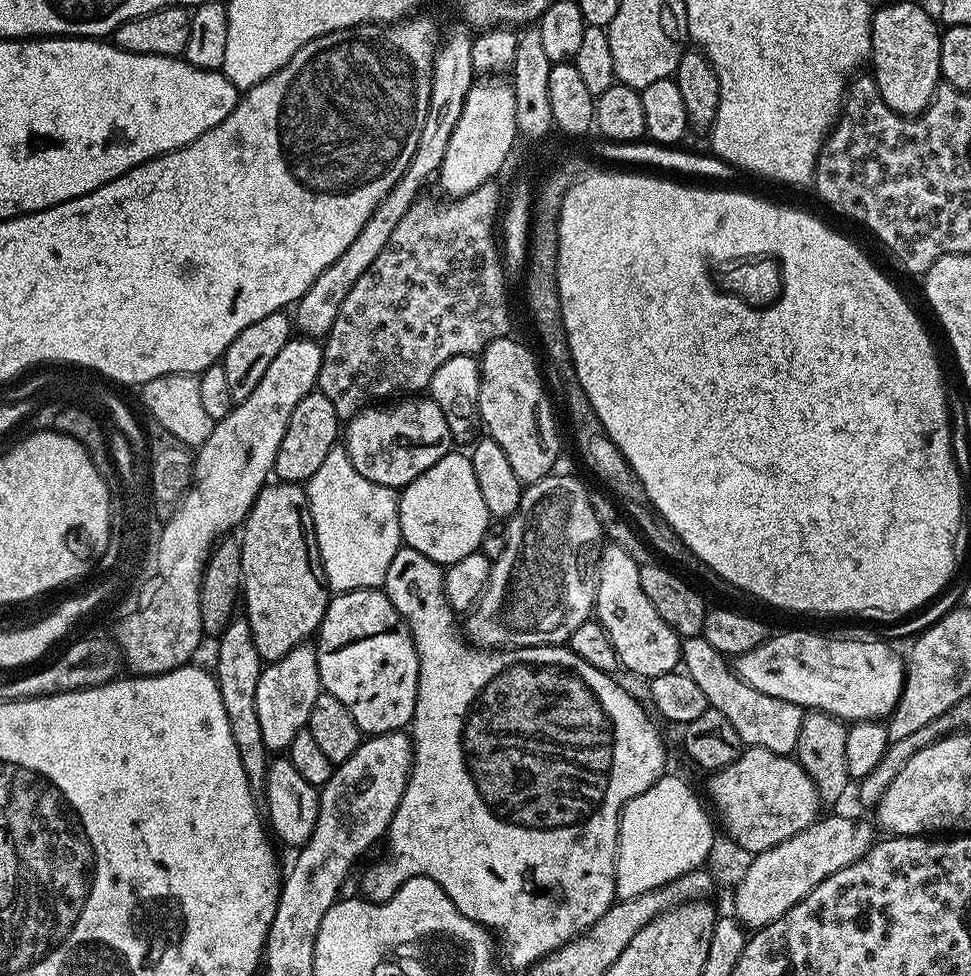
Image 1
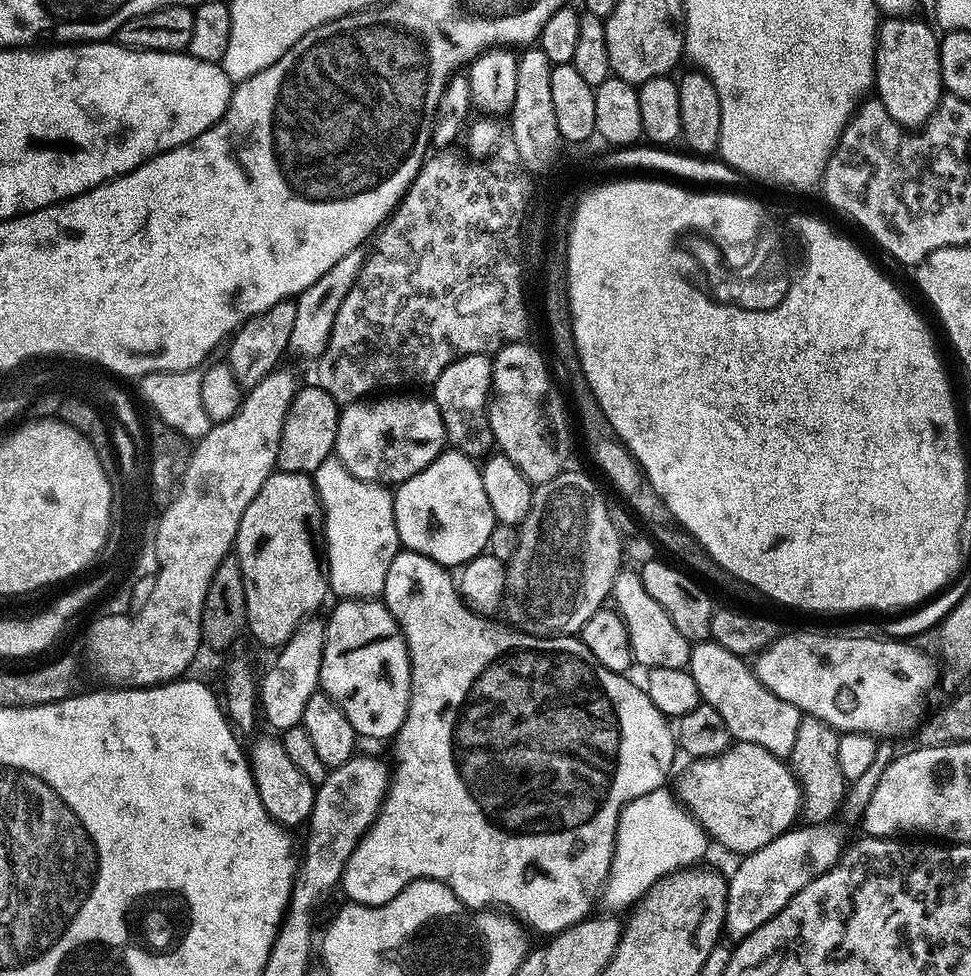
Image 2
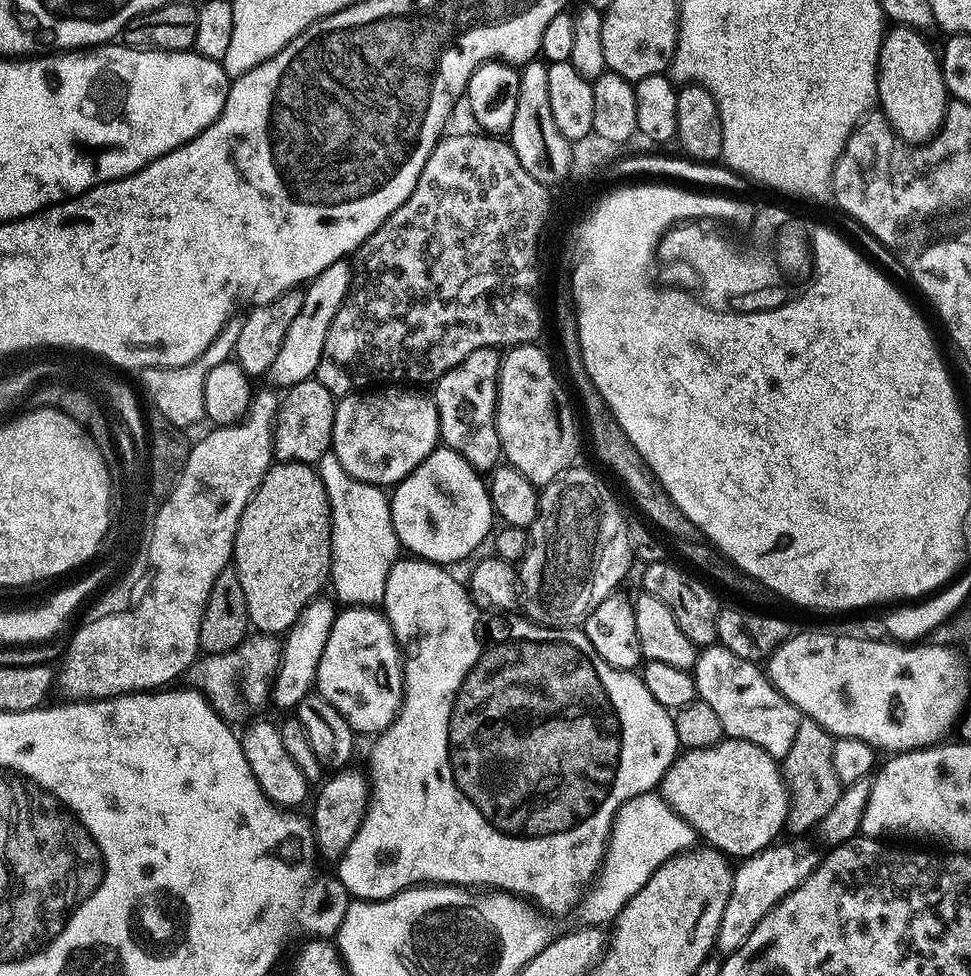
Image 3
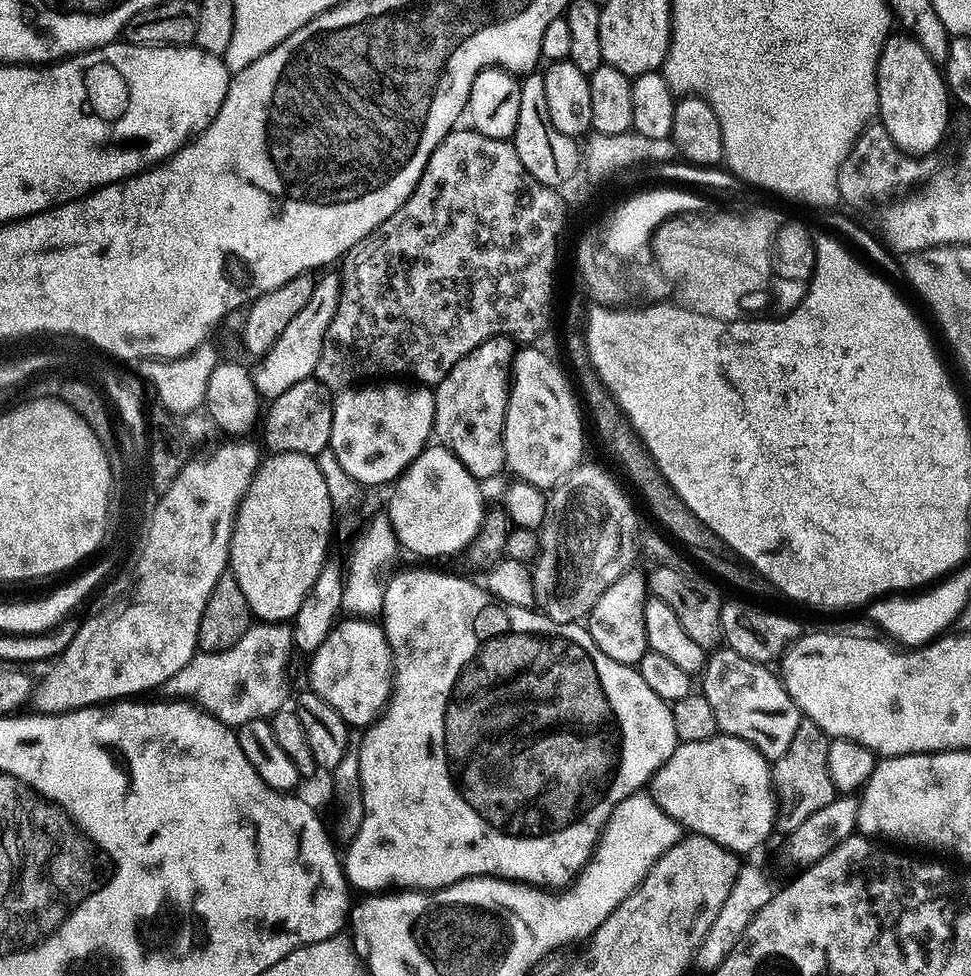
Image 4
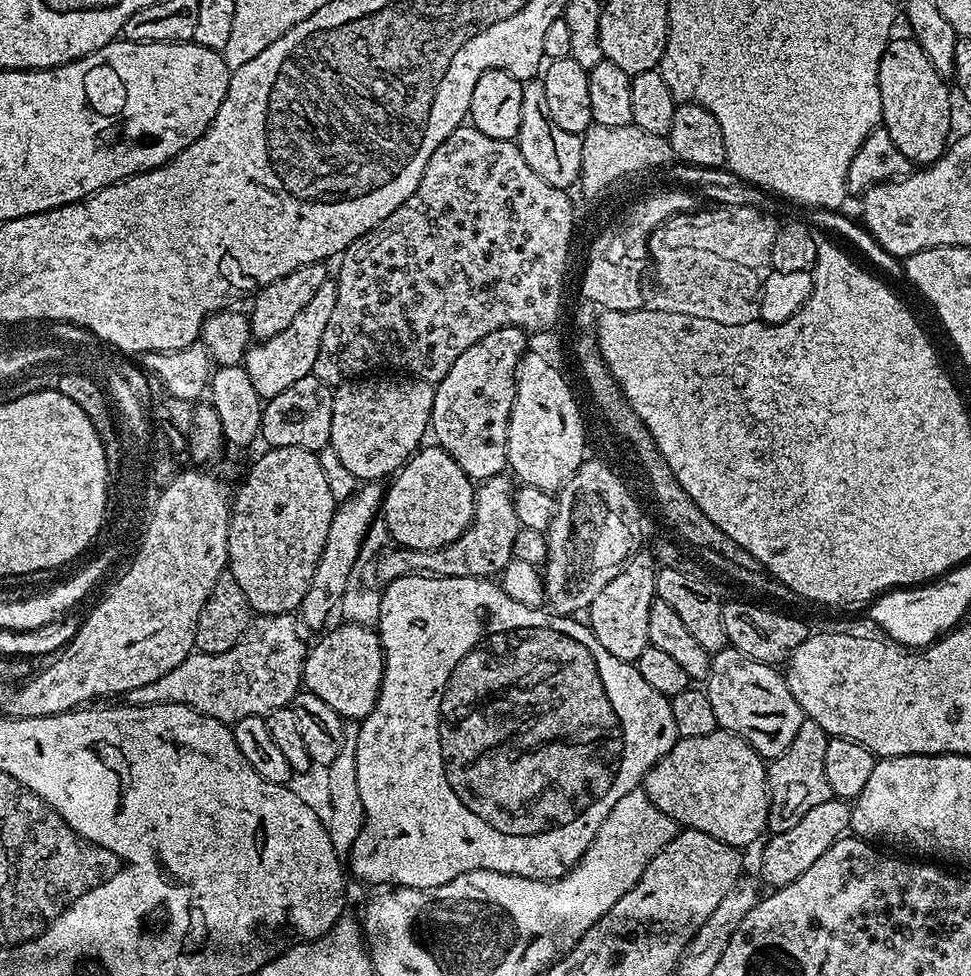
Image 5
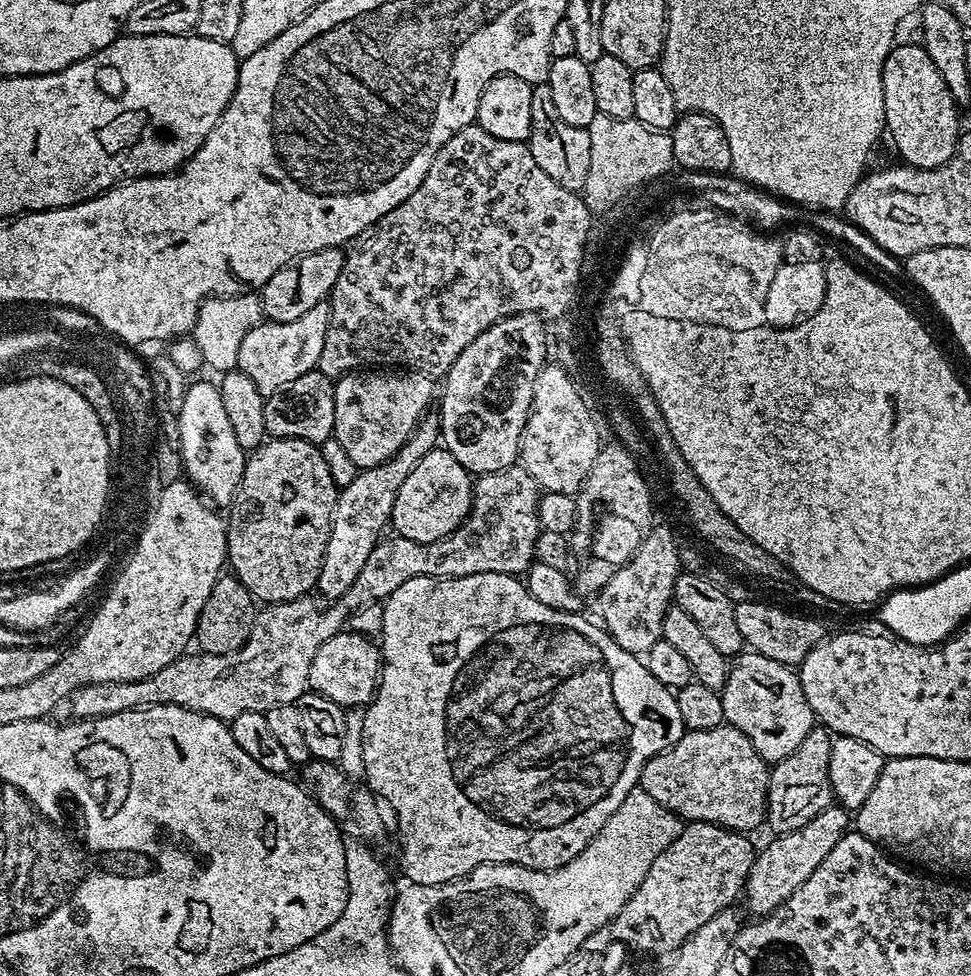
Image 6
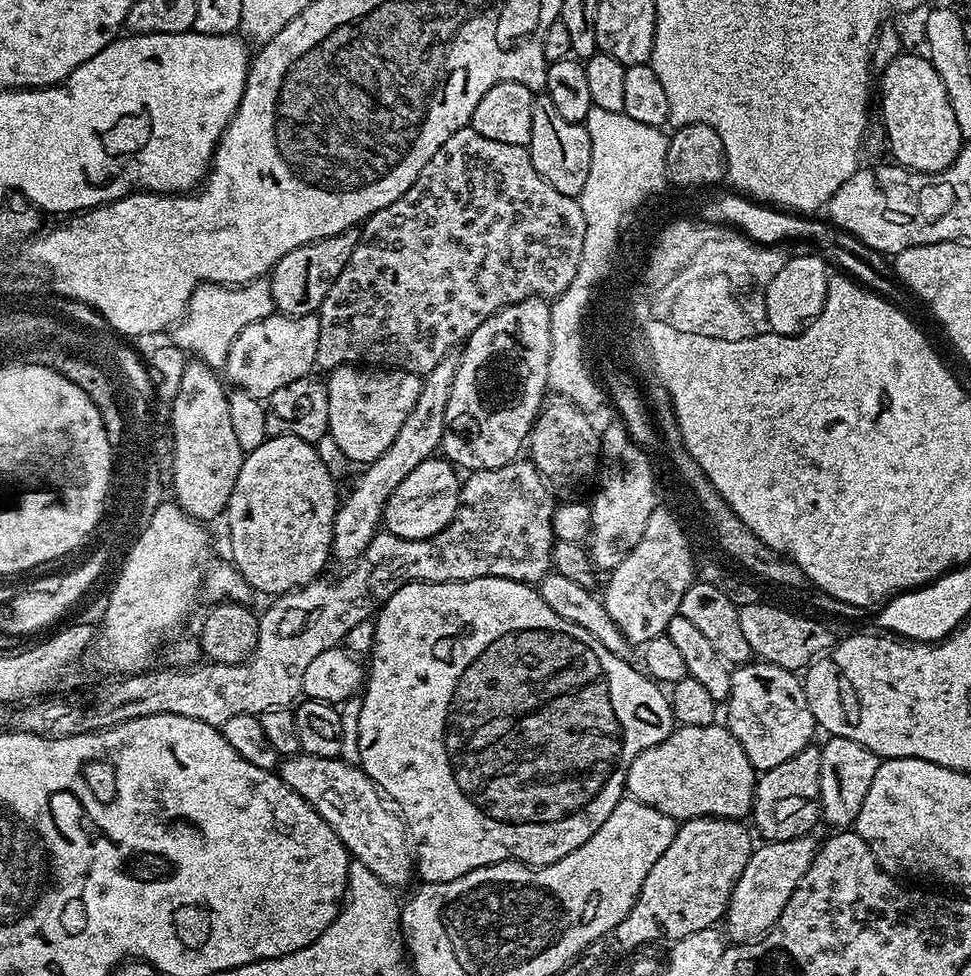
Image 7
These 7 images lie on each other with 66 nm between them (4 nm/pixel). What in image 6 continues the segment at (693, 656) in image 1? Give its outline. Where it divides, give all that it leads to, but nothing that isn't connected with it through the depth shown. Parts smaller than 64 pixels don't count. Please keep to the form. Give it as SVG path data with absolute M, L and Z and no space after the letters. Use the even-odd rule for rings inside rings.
M751 650L731 657L728 677L719 689L724 719L738 729L765 762L786 758L810 734L814 717L800 685L800 677L787 664L774 662Z

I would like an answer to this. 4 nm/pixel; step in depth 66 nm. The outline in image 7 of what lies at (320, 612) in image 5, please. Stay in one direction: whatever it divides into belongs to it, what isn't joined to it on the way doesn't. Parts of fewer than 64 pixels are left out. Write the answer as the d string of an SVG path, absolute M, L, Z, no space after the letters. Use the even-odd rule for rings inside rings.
M449 354L434 366L422 380L418 402L414 402L414 410L406 414L406 422L402 422L402 430L398 430L398 438L390 442L390 446L373 464L367 465L364 472L352 484L348 497L339 501L336 517L332 519L332 549L331 555L340 560L354 562L364 552L366 546L381 531L384 518L384 507L394 494L394 490L422 462L433 459L437 455L442 434L444 433L444 414L446 402L450 396L450 386L454 380L458 360Z

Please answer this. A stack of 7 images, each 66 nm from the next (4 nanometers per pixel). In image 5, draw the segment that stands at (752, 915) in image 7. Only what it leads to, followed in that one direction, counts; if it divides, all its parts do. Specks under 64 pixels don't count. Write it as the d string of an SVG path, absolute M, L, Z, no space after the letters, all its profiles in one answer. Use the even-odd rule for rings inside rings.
M833 798L822 802L819 806L814 806L813 810L805 815L798 822L797 826L791 827L788 831L773 833L766 846L762 850L762 858L760 860L760 874L763 880L771 889L781 888L789 885L790 882L798 878L799 874L804 874L834 844L840 840L851 827L851 805L847 801L839 798Z

